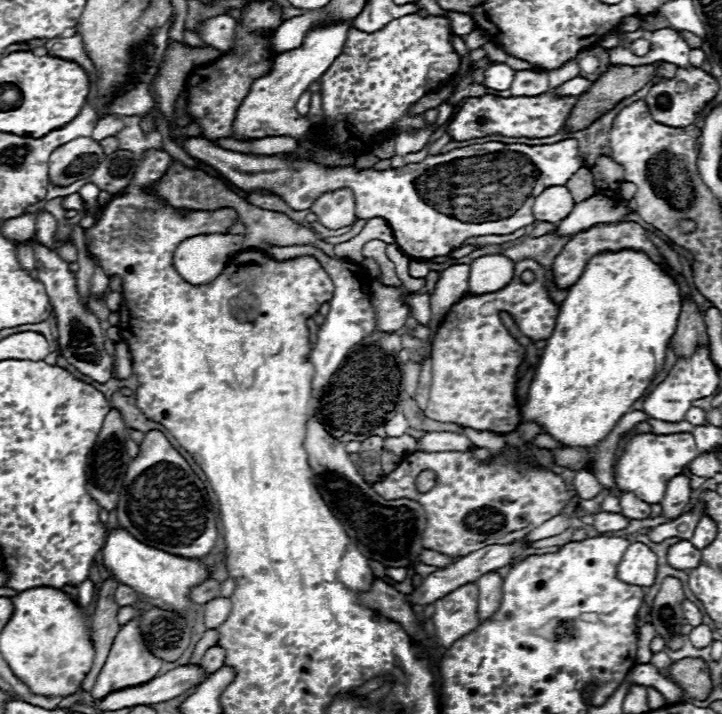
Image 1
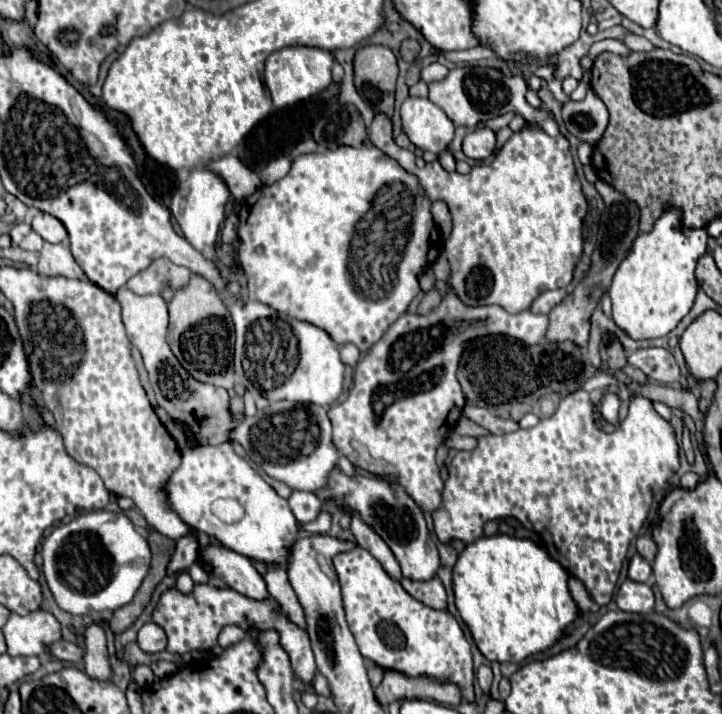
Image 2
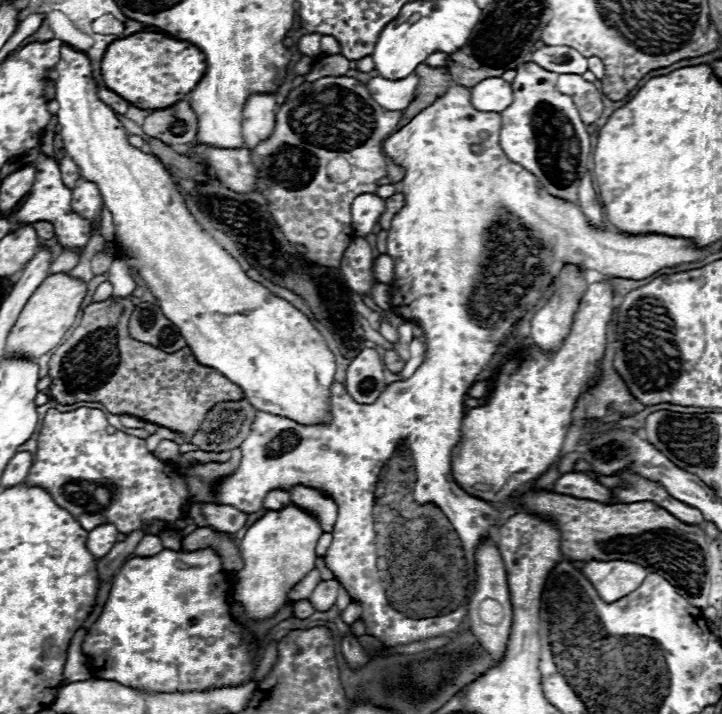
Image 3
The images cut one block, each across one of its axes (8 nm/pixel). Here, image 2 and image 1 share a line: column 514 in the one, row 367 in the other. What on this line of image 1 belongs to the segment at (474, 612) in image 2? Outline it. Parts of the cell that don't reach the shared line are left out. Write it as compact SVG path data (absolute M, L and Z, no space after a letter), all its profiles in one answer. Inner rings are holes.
M620 250L592 256L562 302L556 328L540 356L536 376L528 390L528 404L522 406L522 420L534 420L566 446L592 448L604 440L632 404L646 392L664 366L668 340L676 332L682 308L678 282L666 274L644 252Z

